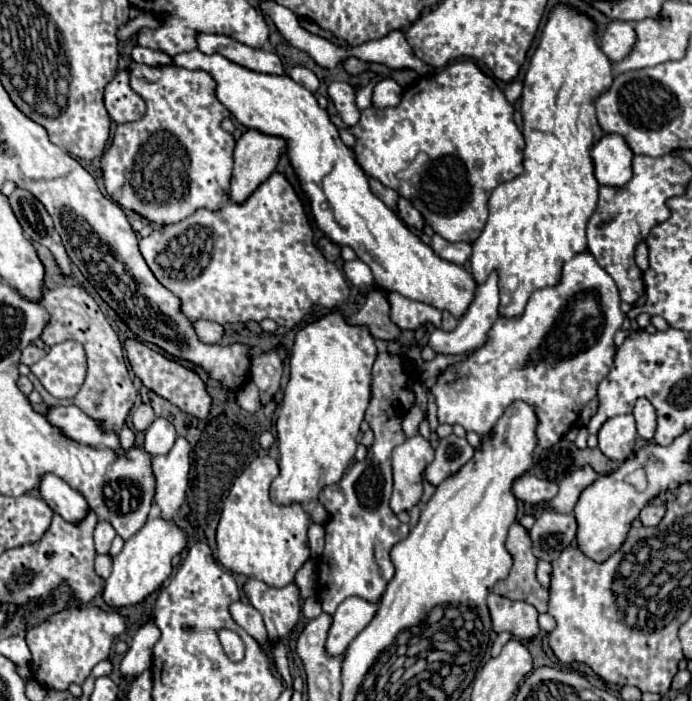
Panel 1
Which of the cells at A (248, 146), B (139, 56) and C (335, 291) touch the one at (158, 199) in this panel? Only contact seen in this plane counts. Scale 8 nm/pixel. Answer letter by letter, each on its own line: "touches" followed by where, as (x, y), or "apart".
A: touches (231, 172)
B: touches (149, 65)
C: touches (192, 213)

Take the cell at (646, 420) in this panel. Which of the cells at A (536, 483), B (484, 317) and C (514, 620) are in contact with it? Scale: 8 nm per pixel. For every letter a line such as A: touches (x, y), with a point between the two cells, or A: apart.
A: apart
B: apart
C: apart

